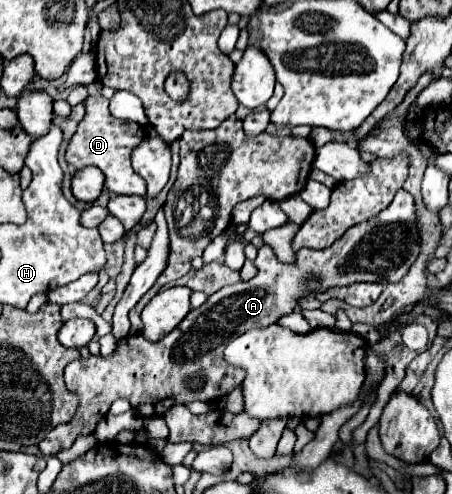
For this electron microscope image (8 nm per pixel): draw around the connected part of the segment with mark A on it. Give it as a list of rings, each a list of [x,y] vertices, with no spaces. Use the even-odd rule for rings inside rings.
[[[403,188],[395,194],[393,202],[369,222],[351,226],[333,246],[325,250],[301,248],[295,252],[295,262],[281,262],[275,250],[265,244],[259,248],[255,260],[259,260],[259,274],[249,282],[237,282],[221,288],[209,296],[205,304],[191,310],[187,318],[161,342],[151,342],[143,334],[127,336],[119,340],[113,356],[89,356],[67,364],[65,384],[79,396],[79,410],[69,424],[59,424],[39,444],[43,454],[55,454],[73,446],[79,434],[93,432],[99,418],[103,418],[117,398],[129,398],[131,406],[139,410],[143,418],[153,414],[165,414],[175,404],[187,404],[191,400],[213,402],[223,398],[245,378],[243,370],[229,366],[223,360],[223,348],[229,334],[241,334],[249,328],[265,328],[275,324],[283,314],[289,314],[305,298],[315,298],[315,292],[325,292],[337,286],[349,286],[353,282],[399,282],[419,254],[419,234],[415,226],[415,202]],[[205,372],[205,388],[191,390],[187,378]]]

